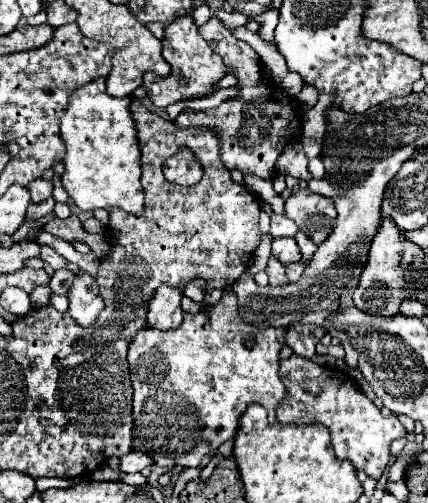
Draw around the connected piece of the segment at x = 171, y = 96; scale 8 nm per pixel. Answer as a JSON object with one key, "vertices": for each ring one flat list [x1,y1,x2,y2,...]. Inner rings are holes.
{"vertices":[[183,16,183,18,175,20,175,24,169,24,165,28,163,58,171,64,173,72,167,78,159,78,155,74,145,76,147,96,157,108,167,108,169,104,175,104,179,100,209,96,215,90,215,86,219,84,219,80,227,74,227,68,225,68,223,60,217,54,213,54,209,44,197,32,193,16]]}

